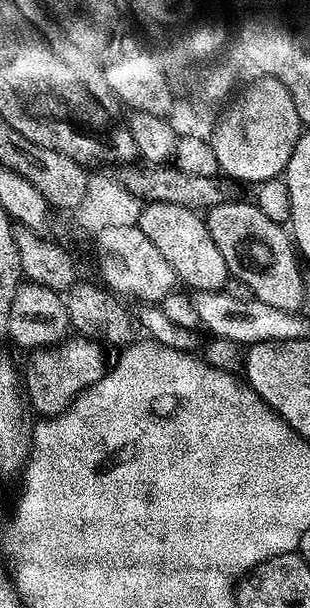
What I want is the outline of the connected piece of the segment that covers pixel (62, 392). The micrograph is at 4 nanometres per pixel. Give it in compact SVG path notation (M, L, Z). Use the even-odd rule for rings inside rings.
M68 335L58 345L47 345L44 349L32 349L26 354L27 362L21 365L21 380L25 390L25 396L30 408L39 412L43 417L54 417L62 409L67 408L71 401L84 389L88 389L97 379L101 379L109 365L109 357L103 354L104 346L92 338L80 335Z

